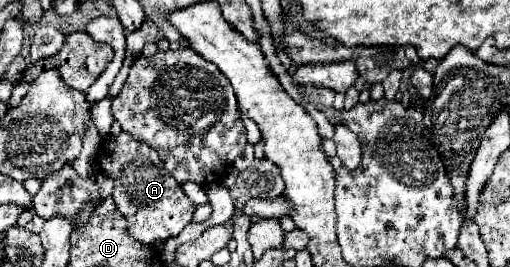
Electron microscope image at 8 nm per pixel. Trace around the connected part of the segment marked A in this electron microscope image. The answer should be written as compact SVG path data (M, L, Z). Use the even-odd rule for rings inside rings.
M119 133L117 137L109 135L105 141L107 143L103 145L109 147L99 147L97 165L115 181L113 201L129 223L129 235L149 245L179 235L191 221L195 205L187 199L181 185L165 171L159 153L153 147L131 139L127 133Z

